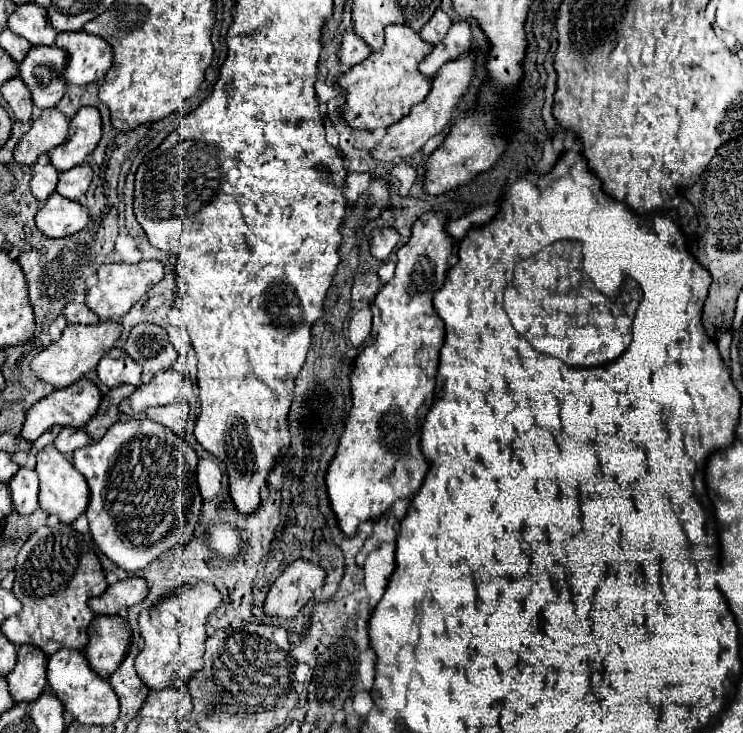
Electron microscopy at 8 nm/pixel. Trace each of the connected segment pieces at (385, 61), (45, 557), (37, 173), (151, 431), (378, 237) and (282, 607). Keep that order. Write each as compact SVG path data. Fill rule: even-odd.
M388 26L382 50L372 52L364 62L348 68L338 78L340 88L346 90L346 104L342 110L348 126L368 130L380 126L388 128L402 116L408 116L412 106L420 104L432 88L434 78L422 76L422 72L418 70L418 64L430 50L432 46L424 42L410 26Z
M70 524L42 526L20 548L14 574L12 592L20 598L22 610L2 624L4 636L12 644L34 644L48 656L60 648L84 650L88 644L88 624L94 618L88 606L92 588L100 586L100 590L106 590L108 586L88 540Z
M42 154L38 162L32 166L30 190L40 202L44 202L56 190L56 184L58 184L58 170L52 166L50 156Z
M148 418L116 422L102 440L78 448L74 452L74 468L86 478L90 488L86 516L96 546L114 564L130 572L146 568L168 548L176 548L178 544L184 546L198 524L202 508L202 496L196 484L196 464L196 452L186 444L186 440Z
M384 226L384 228L376 228L372 232L372 254L378 258L378 260L388 260L388 256L392 254L392 250L396 248L400 240L400 234L390 228L390 226Z
M302 558L292 562L282 572L282 576L270 586L270 592L264 602L264 612L268 616L294 618L298 610L312 600L314 590L324 584L324 578L326 568L310 564Z

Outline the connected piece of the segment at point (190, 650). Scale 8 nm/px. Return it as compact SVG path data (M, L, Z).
M196 582L184 584L180 590L164 596L156 606L140 612L138 622L144 646L136 656L136 672L148 688L162 690L168 686L188 686L192 674L202 668L202 652L206 640L204 624L208 620L208 614L220 602L222 594L216 590L214 584Z

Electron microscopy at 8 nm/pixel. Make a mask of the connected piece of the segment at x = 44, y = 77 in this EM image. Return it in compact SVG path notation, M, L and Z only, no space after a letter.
M32 46L20 62L20 76L38 108L52 108L66 92L66 52L58 46Z

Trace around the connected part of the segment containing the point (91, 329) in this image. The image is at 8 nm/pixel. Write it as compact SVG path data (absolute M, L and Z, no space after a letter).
M100 322L92 326L80 326L80 324L68 324L60 336L58 342L52 342L48 348L44 348L32 362L30 370L36 374L38 380L52 384L54 388L66 388L74 384L80 376L84 376L88 370L96 368L98 360L114 346L114 342L120 338L120 324L118 322Z

